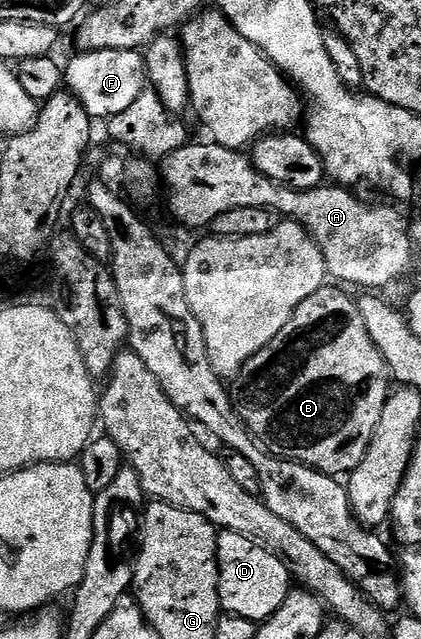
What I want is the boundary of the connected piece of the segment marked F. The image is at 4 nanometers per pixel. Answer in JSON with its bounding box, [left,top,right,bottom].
[64,51,147,121]

